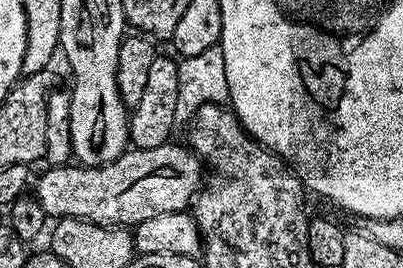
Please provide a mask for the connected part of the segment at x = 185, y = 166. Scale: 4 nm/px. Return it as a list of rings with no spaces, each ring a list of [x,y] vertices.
[[[176,142],[153,146],[153,150],[141,150],[132,147],[130,150],[108,164],[96,168],[82,166],[51,166],[43,172],[33,184],[33,195],[41,202],[49,218],[77,218],[94,224],[108,226],[134,226],[145,222],[145,218],[157,218],[157,214],[185,212],[192,207],[205,184],[205,165],[190,147],[183,148]]]

